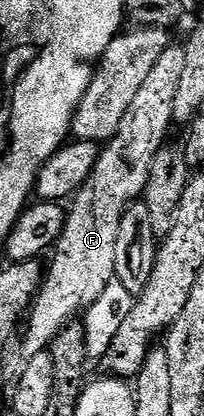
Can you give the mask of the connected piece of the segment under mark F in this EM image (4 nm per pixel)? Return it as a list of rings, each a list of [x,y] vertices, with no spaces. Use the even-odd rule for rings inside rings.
[[[175,44],[168,45],[165,53],[157,60],[157,64],[153,64],[153,72],[149,72],[149,76],[145,76],[145,84],[141,84],[140,90],[137,91],[137,96],[133,96],[133,104],[129,104],[129,112],[125,112],[124,118],[121,120],[121,124],[117,128],[117,132],[106,140],[105,145],[102,147],[99,163],[93,168],[93,172],[89,176],[89,180],[85,180],[85,184],[81,187],[77,193],[70,199],[69,211],[67,213],[67,223],[65,228],[61,232],[59,241],[55,243],[53,247],[53,255],[55,259],[52,260],[51,266],[46,267],[43,275],[43,284],[39,287],[38,294],[35,295],[35,301],[32,302],[29,313],[25,318],[25,329],[23,334],[23,355],[24,359],[37,356],[37,352],[47,350],[50,347],[52,340],[63,330],[64,326],[68,322],[72,321],[84,308],[91,306],[97,300],[97,296],[101,296],[101,292],[105,292],[105,288],[109,283],[116,281],[115,265],[117,264],[117,232],[121,232],[121,220],[125,216],[125,212],[134,203],[140,201],[144,197],[144,190],[146,185],[149,184],[150,170],[153,168],[154,158],[157,156],[160,149],[162,149],[164,143],[168,141],[171,126],[175,122],[173,116],[173,108],[175,107],[175,101],[177,100],[177,88],[181,88],[181,71],[185,69],[185,49],[182,45],[175,46]]]

